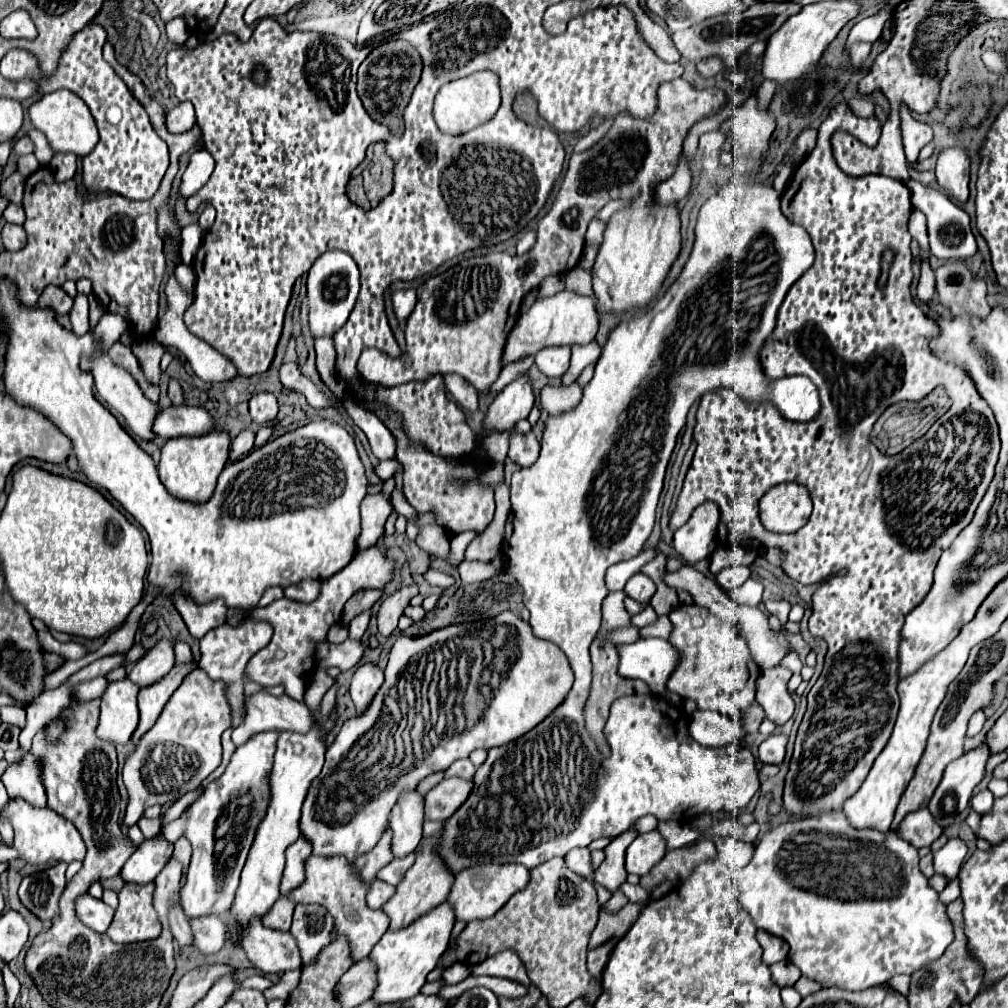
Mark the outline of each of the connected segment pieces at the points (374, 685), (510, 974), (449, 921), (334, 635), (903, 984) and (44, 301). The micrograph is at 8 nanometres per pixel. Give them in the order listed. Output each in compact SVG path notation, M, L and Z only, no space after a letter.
M362 663L356 667L350 681L350 697L356 705L356 711L364 711L364 707L372 701L372 695L384 681L384 671L376 663Z
M506 949L506 951L500 951L500 953L488 957L484 963L478 963L476 967L472 967L472 973L506 977L506 979L522 983L524 987L530 985L530 979L526 975L526 967L524 967L522 959L518 957L518 953L512 949Z
M442 903L432 911L428 911L426 915L418 917L408 927L398 931L386 931L368 955L368 959L376 965L376 981L378 981L372 999L378 1005L386 1005L386 1003L406 1001L418 995L422 985L426 983L426 975L440 963L440 957L448 947L452 927L454 927L454 911L448 903Z
M336 623L336 625L330 627L330 641L332 641L332 643L340 643L340 641L346 641L346 639L348 639L348 629L346 629L346 625Z
M896 975L896 977L892 977L892 979L888 981L888 985L890 985L894 991L906 995L908 989L910 989L910 975Z
M48 285L38 299L40 307L52 307L54 311L58 311L58 315L68 315L73 302L73 298L68 297L68 293L56 285Z

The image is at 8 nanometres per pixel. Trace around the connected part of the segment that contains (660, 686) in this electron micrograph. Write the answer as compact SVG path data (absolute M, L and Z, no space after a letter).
M638 639L636 643L630 645L620 645L620 663L618 663L618 673L628 679L642 679L650 687L650 693L654 697L666 697L666 683L668 677L672 675L672 669L680 663L680 651L668 641L668 639Z

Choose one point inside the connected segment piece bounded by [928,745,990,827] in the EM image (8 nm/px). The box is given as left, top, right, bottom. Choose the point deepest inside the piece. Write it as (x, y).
(961, 776)

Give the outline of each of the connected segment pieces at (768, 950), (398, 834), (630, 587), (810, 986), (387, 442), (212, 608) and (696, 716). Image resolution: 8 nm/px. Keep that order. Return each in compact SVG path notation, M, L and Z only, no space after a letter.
M758 929L756 939L758 939L758 943L760 943L762 949L764 949L762 959L764 959L766 965L772 965L772 963L778 963L778 961L788 959L790 947L788 947L788 943L786 943L784 939L780 939L780 937L776 937L776 935L770 935L768 931L762 931L762 929Z
M416 791L404 793L400 797L400 803L396 803L390 817L394 857L406 857L420 845L422 821L424 821L422 797Z
M638 571L636 575L632 575L632 577L628 579L628 583L626 583L624 591L626 591L626 595L628 595L628 597L632 597L632 599L636 599L636 601L646 603L646 601L650 601L650 597L654 595L656 585L652 583L652 579L650 579L648 575L644 575L642 571Z
M800 977L798 981L796 981L796 991L802 995L802 997L806 997L806 995L810 995L810 993L814 993L814 991L818 991L818 989L822 989L822 985L820 983L816 983L816 981L812 981L812 979L808 979L808 977Z
M348 397L342 403L344 403L344 409L348 411L348 415L352 417L352 421L366 433L372 453L378 459L392 459L392 457L396 457L396 437L388 431L388 427L380 419L376 419L374 413L362 409L354 401L354 397Z
M174 595L172 601L174 601L176 609L180 611L190 633L198 639L200 639L200 635L204 635L204 631L210 631L212 627L222 625L226 619L226 605L222 599L198 605L182 595Z
M700 709L692 713L688 731L698 743L712 747L727 745L736 740L741 741L747 734L738 721L724 717L722 713L716 711L700 711Z

